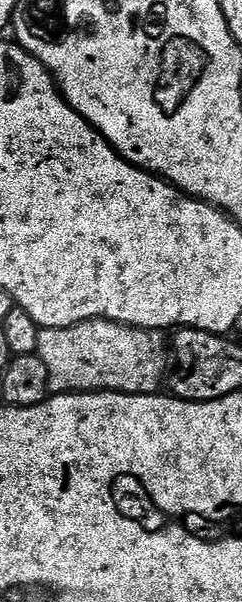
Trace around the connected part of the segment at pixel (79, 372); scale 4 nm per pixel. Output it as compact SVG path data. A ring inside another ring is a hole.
M89 319L71 327L44 327L37 355L48 365L50 390L54 393L115 391L129 395L156 395L168 379L168 339L161 331L145 331L114 323L111 319Z

